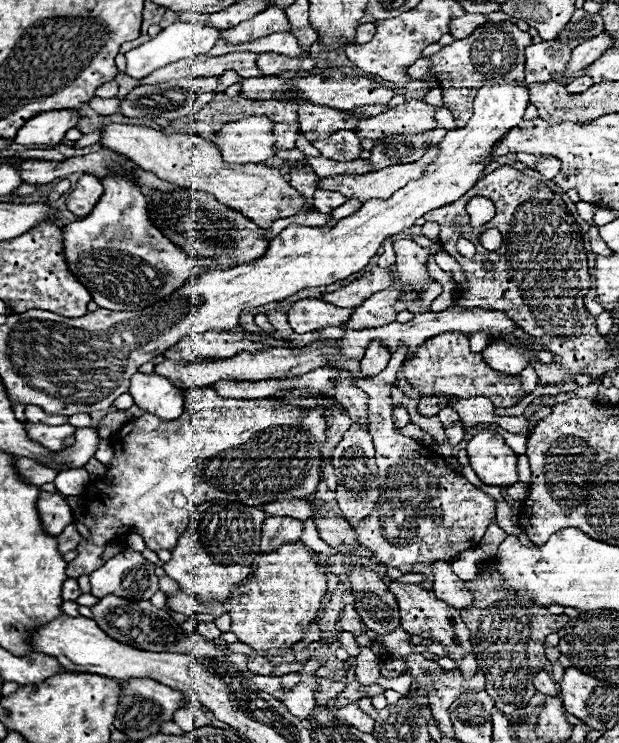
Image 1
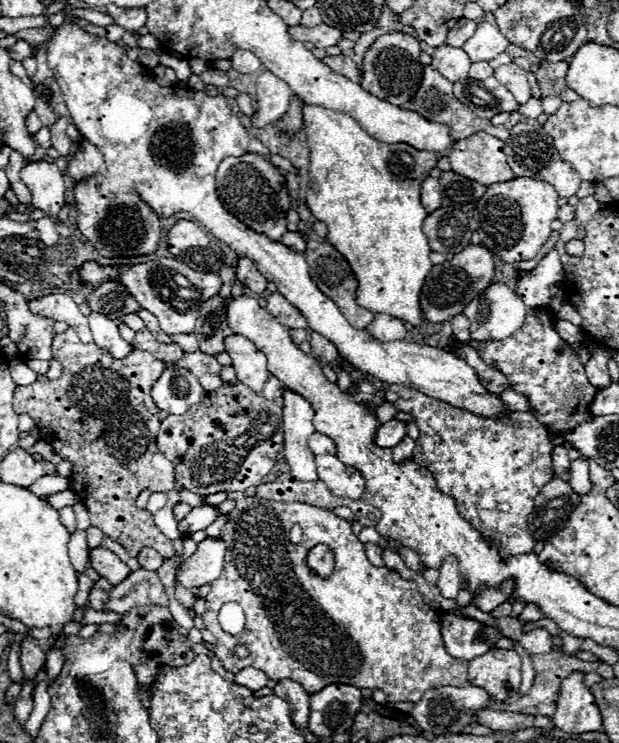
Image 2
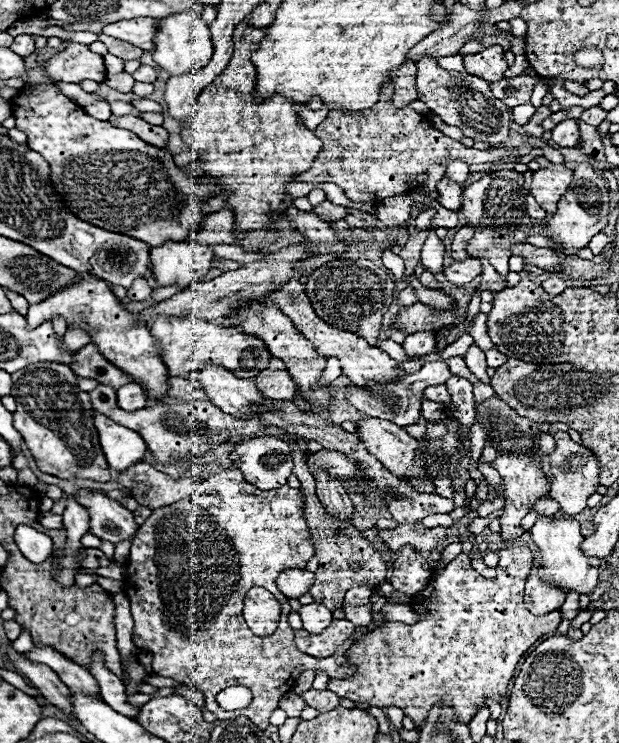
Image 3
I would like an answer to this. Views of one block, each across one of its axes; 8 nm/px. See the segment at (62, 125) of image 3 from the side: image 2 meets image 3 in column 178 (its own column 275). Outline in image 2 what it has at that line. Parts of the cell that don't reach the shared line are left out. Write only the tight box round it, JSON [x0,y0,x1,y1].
[216,154,290,240]

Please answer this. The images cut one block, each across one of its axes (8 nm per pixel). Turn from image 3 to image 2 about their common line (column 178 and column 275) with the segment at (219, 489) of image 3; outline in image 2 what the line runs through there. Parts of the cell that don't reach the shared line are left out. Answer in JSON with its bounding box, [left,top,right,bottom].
[202,496,468,704]

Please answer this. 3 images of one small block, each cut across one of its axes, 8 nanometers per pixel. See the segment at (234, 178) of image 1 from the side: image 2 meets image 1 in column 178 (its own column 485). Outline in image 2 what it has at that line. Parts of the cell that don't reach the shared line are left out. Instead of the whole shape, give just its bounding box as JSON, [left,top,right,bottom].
[448,132,514,186]

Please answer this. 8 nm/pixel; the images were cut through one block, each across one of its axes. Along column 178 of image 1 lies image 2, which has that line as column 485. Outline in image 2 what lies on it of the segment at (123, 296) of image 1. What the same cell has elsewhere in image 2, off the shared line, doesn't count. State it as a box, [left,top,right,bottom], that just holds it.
[420,244,494,324]

